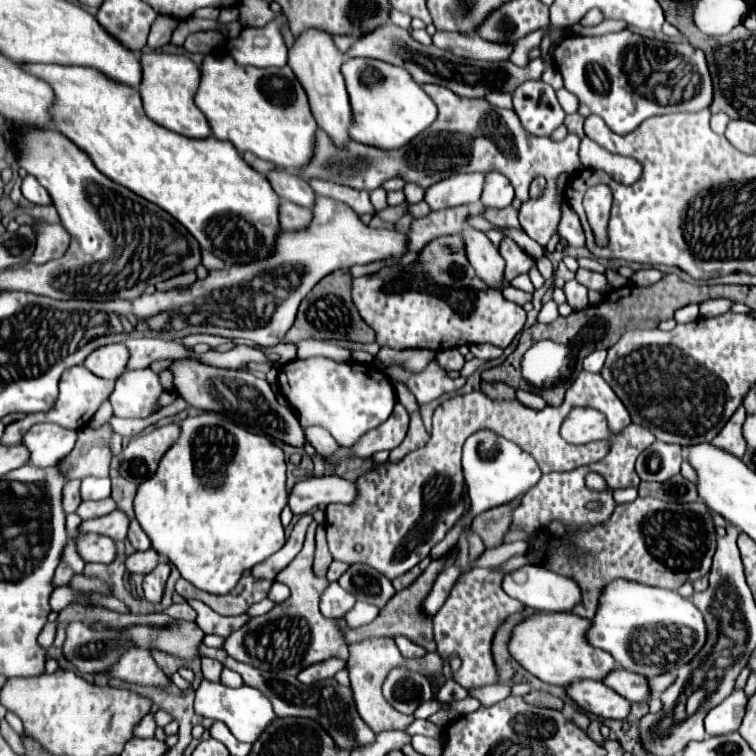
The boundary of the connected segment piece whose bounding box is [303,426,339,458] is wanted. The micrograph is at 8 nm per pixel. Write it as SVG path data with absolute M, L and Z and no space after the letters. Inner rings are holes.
M309 426L309 428L303 428L303 432L305 432L307 442L315 448L315 452L319 452L323 456L329 456L329 458L337 452L339 446L337 446L337 442L333 440L333 436L325 428L321 428L321 426Z

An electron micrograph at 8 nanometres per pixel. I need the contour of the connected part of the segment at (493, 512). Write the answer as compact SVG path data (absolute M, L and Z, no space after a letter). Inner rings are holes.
M521 496L511 500L509 504L495 506L487 512L477 514L477 518L473 520L473 530L483 538L487 548L495 548L495 546L501 544L503 532L511 526L513 510L519 506L519 502L521 502Z

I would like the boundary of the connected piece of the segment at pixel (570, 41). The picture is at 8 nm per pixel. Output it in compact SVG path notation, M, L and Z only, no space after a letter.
M629 28L605 36L567 36L555 48L555 68L563 76L563 86L577 96L577 112L585 118L591 114L601 116L607 122L607 126L617 134L629 134L651 116L671 112L699 112L703 108L709 108L713 102L713 82L707 66L703 64L703 60L699 64L699 60L701 52L687 42L665 44L653 38L643 38L631 32Z

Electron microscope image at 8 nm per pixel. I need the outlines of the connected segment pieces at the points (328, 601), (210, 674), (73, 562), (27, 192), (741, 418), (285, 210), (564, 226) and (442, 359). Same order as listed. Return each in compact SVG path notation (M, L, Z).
M331 582L323 594L321 594L321 614L327 618L341 618L345 610L351 610L355 604L355 598L345 592L337 582Z
M203 658L201 664L203 664L203 676L211 682L219 682L219 674L223 670L223 664L213 660L213 658Z
M71 538L71 540L69 540L69 544L67 544L67 548L63 550L63 562L65 562L65 564L69 564L77 574L81 574L81 572L83 572L85 562L81 560L81 556L79 556L79 554L77 554L77 550L75 550L75 538Z
M27 176L27 178L23 180L21 190L23 190L23 196L25 196L29 202L33 202L33 204L51 204L49 192L47 192L33 176Z
M739 406L735 410L735 414L729 418L729 422L723 426L723 430L713 438L711 444L717 444L717 446L729 450L731 454L735 454L737 458L741 458L747 450L747 442L745 442L743 432L741 432L743 422L745 422L745 408Z
M281 202L279 204L279 224L281 230L301 230L309 226L311 222L311 210L297 206L293 202Z
M563 200L563 214L561 214L561 222L559 222L559 236L565 238L571 246L585 244L585 236L583 236L579 218L573 214L573 208L567 206L565 200Z
M457 348L453 350L439 350L437 352L437 360L445 370L461 370L465 364L465 358L459 354Z

